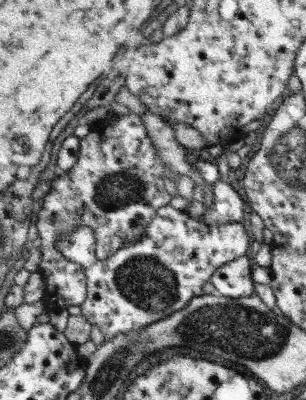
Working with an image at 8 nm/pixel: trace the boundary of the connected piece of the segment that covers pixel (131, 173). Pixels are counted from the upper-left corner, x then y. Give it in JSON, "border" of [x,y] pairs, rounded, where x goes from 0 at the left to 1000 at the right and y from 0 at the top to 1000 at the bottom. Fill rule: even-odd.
{"border":[[[422,278],[415,288],[369,295],[350,308],[307,318],[265,348],[261,385],[248,413],[209,435],[196,435],[167,458],[167,473],[141,495],[124,533],[118,573],[131,595],[131,653],[124,675],[150,690],[157,728],[147,745],[180,755],[193,770],[265,765],[288,745],[288,688],[275,663],[219,650],[183,613],[186,588],[216,588],[252,575],[252,565],[291,565],[314,600],[314,643],[350,650],[382,628],[428,615],[480,588],[487,558],[510,545],[523,520],[559,510],[578,490],[578,458],[592,438],[552,423],[513,388],[493,358],[487,330],[461,300],[461,288]]]}

